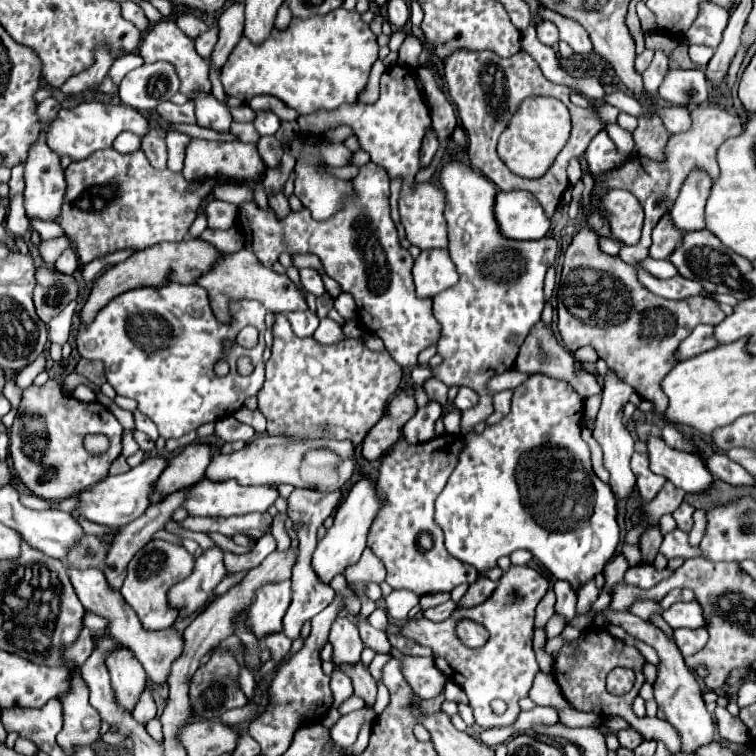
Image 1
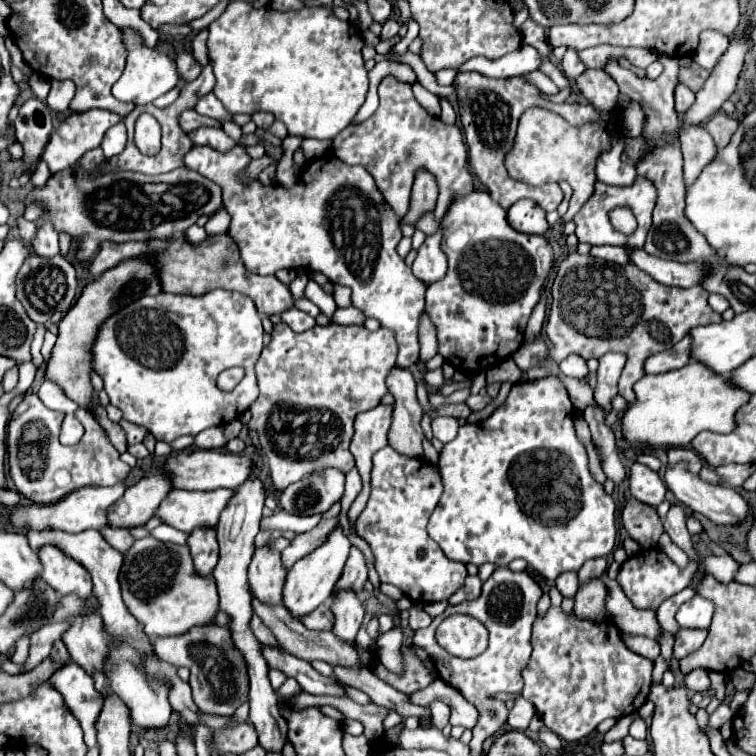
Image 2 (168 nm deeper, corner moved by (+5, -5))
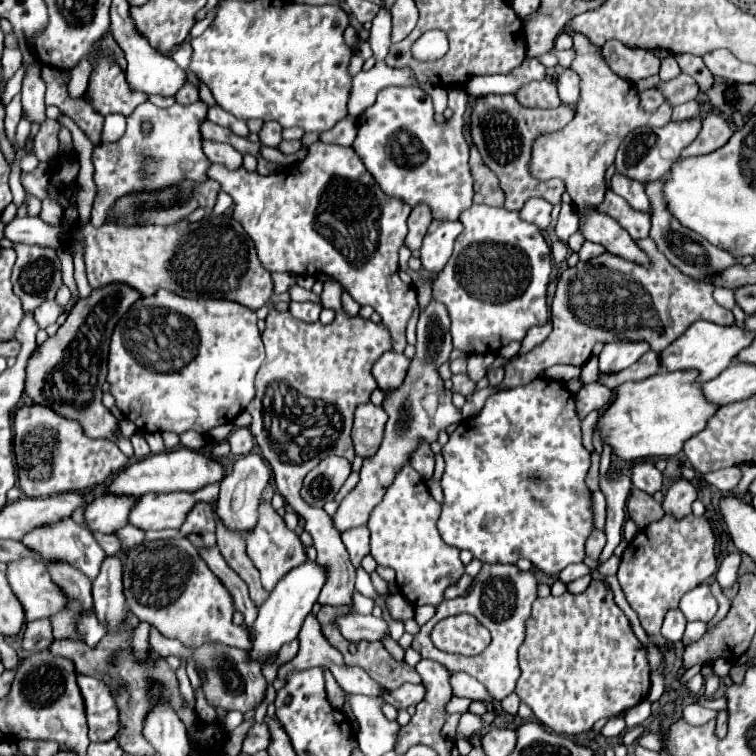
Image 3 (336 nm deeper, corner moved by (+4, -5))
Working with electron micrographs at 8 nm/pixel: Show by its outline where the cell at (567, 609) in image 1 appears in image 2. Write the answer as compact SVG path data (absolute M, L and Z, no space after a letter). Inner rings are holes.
M565 572L565 574L559 574L557 580L557 590L563 594L563 596L575 596L577 588L579 588L579 580L577 580L577 572Z

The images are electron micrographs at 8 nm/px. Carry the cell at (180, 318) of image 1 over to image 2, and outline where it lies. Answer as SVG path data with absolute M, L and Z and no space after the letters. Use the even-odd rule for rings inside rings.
M211 290L203 296L157 294L135 300L101 326L93 344L93 370L103 378L111 404L123 412L125 420L147 428L157 440L173 442L185 434L195 436L211 426L225 426L251 406L259 396L253 366L261 348L261 316L251 298L229 290ZM231 366L245 368L245 378L231 392L223 392L215 380Z

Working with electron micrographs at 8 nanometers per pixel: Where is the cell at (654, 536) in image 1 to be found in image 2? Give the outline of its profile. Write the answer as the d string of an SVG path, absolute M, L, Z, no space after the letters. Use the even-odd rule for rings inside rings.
M629 498L623 514L621 514L623 528L627 534L639 542L641 548L657 546L659 536L663 534L661 518L657 516L657 510L653 506L645 506L643 502L637 502L637 498Z

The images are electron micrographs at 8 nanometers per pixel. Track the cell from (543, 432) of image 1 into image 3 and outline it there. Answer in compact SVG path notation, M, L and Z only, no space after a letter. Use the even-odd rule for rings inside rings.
M538 378L532 380L526 386L510 388L504 392L498 392L490 396L482 408L482 412L474 418L464 420L462 424L456 426L456 430L450 434L448 444L442 448L442 456L446 460L446 470L442 474L442 490L444 490L444 502L442 502L442 514L438 518L438 530L440 536L446 544L460 548L460 550L470 550L474 558L478 558L484 564L516 564L516 560L526 558L530 560L538 570L554 576L560 574L568 564L574 562L584 562L586 558L586 540L588 536L596 530L594 526L594 502L592 502L592 492L586 484L586 474L590 470L590 452L582 446L582 432L580 432L580 420L576 416L574 408L574 394L566 388L564 382L550 380L550 378Z

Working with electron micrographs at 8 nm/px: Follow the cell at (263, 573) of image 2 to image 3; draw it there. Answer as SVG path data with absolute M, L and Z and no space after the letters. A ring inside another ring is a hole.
M262 502L260 506L260 522L258 526L248 534L246 538L246 544L248 544L248 556L252 558L252 562L256 564L256 568L260 570L260 576L262 576L262 586L264 590L272 592L272 588L276 586L276 582L288 572L292 570L294 566L302 564L306 560L306 554L304 554L304 546L300 542L300 538L288 530L282 522L282 518L276 514L276 510Z

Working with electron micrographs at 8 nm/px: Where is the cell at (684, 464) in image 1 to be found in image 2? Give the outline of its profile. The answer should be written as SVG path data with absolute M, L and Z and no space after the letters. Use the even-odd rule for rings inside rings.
M685 464L669 466L667 472L665 472L665 484L667 484L667 488L675 494L675 498L681 504L685 504L693 512L699 512L699 514L707 516L715 524L721 524L721 526L741 526L747 520L747 516L749 516L749 504L735 488L723 486L723 484L707 484L697 474L687 472Z

